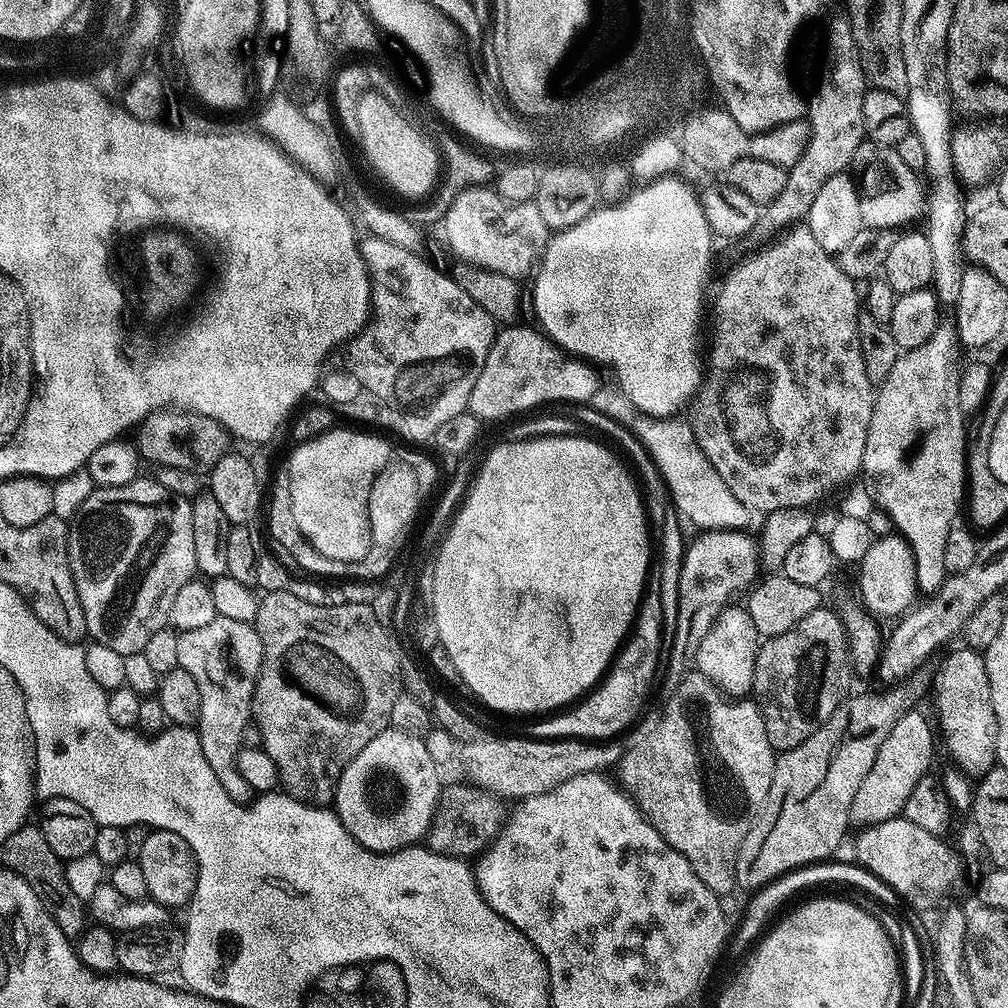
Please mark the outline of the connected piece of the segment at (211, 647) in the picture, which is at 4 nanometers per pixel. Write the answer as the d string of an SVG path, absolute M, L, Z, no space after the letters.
M217 616L214 622L199 630L179 633L178 662L179 668L198 682L198 694L202 694L202 713L206 714L198 724L202 754L206 754L206 762L210 762L218 782L222 782L222 790L226 790L234 802L245 805L253 799L254 793L246 778L242 778L236 759L245 747L242 730L246 730L252 720L252 699L262 666L262 642L255 627L234 622L234 618Z

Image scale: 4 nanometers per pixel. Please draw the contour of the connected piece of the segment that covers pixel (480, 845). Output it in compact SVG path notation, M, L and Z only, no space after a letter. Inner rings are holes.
M471 782L463 783L445 783L441 787L435 818L432 820L424 840L432 852L441 853L443 856L476 858L491 845L503 828L506 819L505 801L495 792L478 788Z

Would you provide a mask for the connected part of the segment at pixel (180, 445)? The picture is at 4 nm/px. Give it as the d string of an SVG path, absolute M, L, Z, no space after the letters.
M153 414L140 422L134 436L139 457L154 466L174 466L206 474L228 451L228 433L208 416L195 414Z

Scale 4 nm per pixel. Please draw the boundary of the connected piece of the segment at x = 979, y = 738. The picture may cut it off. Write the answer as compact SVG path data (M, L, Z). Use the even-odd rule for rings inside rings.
M959 646L960 648L956 648L952 653L949 654L948 657L945 658L944 661L940 664L940 669L936 672L936 684L934 680L934 690L936 686L936 716L935 719L938 721L938 732L942 737L944 735L944 740L948 743L948 752L952 755L951 763L955 765L955 767L959 768L960 771L965 772L969 778L979 778L987 774L989 770L994 767L997 767L996 762L996 719L994 718L994 706L990 702L990 682L986 678L986 666L984 665L983 655L977 649L970 648L967 646Z

